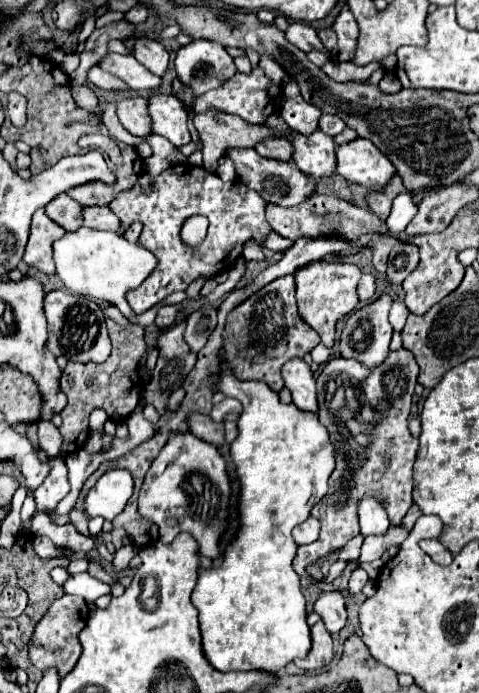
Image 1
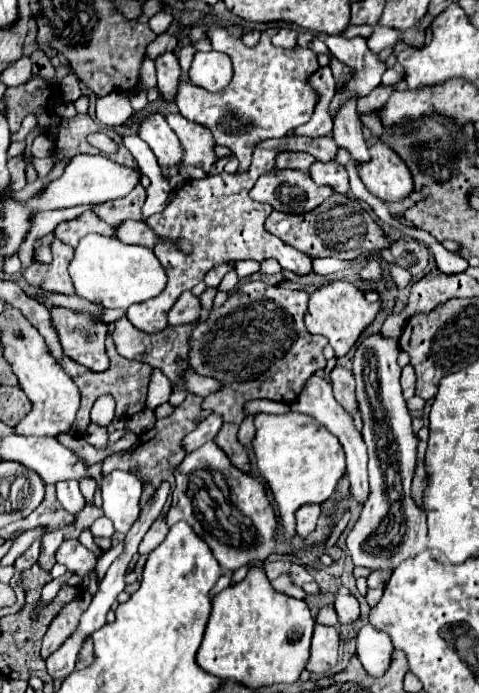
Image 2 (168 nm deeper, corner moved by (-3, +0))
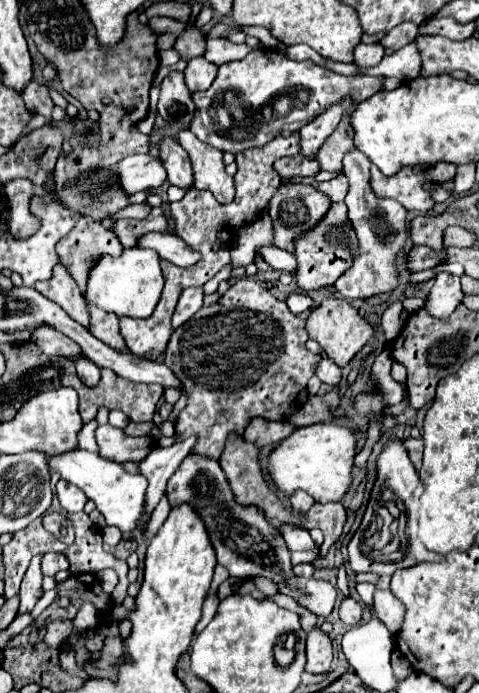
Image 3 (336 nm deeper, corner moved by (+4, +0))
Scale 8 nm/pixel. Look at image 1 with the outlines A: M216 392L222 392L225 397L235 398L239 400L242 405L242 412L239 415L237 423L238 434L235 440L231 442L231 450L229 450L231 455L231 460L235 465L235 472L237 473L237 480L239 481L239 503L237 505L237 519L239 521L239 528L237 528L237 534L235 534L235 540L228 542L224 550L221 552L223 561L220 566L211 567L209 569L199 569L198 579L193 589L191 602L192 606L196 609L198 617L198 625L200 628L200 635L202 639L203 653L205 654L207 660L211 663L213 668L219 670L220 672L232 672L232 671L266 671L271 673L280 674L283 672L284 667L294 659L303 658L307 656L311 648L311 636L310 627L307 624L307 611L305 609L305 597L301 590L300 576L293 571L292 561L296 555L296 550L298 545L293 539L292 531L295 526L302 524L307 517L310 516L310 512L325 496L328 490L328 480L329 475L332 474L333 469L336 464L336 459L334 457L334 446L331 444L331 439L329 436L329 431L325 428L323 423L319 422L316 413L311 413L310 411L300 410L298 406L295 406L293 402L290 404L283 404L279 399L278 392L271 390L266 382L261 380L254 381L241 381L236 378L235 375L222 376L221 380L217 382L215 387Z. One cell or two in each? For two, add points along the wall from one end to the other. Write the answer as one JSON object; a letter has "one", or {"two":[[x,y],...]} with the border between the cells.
{"A":"one"}

